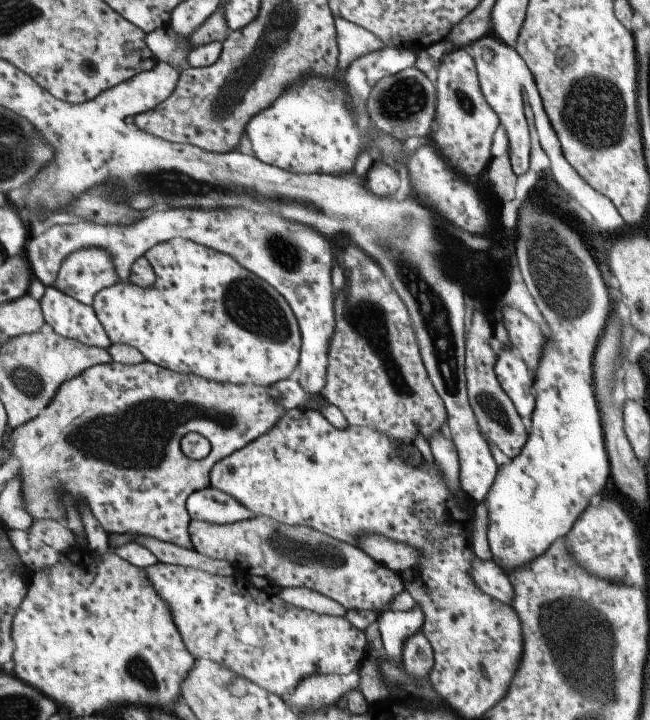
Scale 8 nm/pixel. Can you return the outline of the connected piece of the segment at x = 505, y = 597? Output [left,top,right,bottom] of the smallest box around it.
[472,557,515,606]

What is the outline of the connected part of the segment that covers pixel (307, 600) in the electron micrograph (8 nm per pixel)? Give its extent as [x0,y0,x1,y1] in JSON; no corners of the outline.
[277,586,347,617]

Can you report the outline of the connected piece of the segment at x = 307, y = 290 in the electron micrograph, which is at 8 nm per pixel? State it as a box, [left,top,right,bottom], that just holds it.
[25,208,336,395]

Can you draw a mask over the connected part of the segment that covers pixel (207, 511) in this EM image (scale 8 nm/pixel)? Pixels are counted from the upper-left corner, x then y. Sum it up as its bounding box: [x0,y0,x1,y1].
[187,486,256,525]

